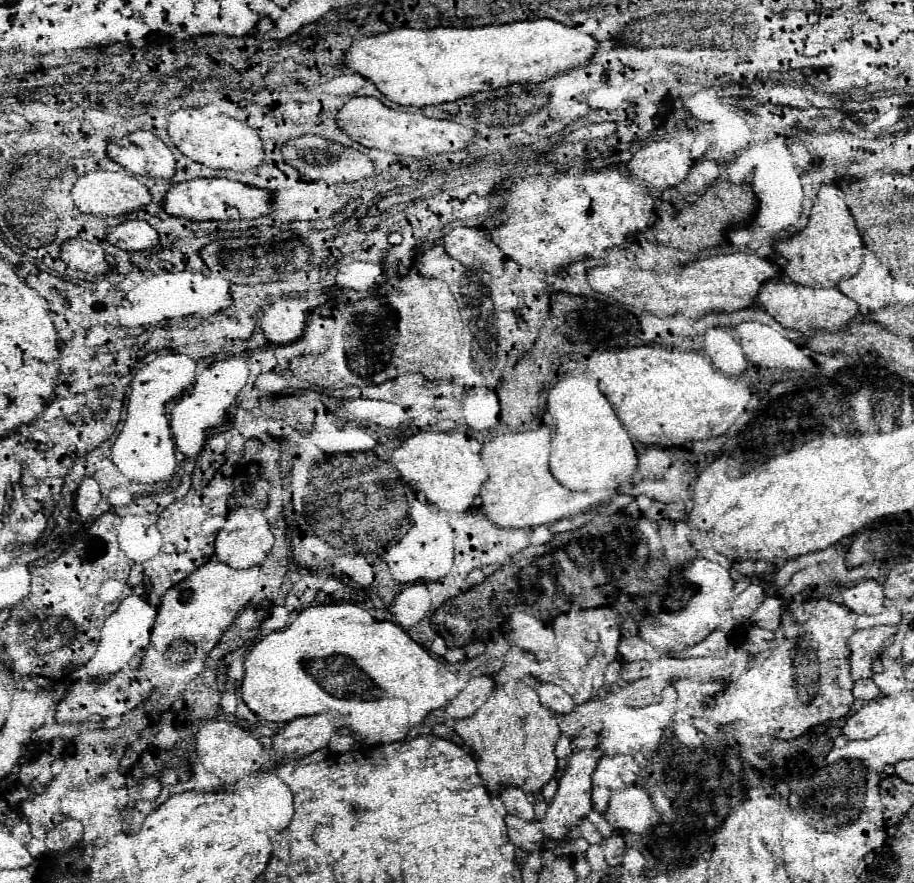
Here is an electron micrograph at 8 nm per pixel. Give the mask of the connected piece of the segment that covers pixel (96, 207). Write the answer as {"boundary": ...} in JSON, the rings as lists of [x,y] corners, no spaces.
{"boundary":[[[119,169],[113,173],[95,171],[91,175],[85,175],[73,187],[73,195],[75,195],[75,201],[79,205],[79,211],[91,213],[91,215],[123,215],[123,213],[129,213],[129,211],[149,203],[147,189],[127,169]]]}

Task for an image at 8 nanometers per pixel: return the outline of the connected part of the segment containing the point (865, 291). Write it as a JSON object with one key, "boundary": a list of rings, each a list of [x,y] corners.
{"boundary":[[[871,253],[863,255],[861,269],[855,275],[839,279],[835,285],[861,309],[879,309],[895,303],[893,277]]]}

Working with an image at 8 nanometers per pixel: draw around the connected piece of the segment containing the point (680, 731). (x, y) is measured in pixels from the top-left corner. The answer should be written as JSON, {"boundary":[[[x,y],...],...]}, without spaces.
{"boundary":[[[679,721],[673,725],[673,733],[677,735],[677,739],[687,745],[687,747],[699,747],[705,739],[705,735],[701,731],[697,731],[689,721]]]}

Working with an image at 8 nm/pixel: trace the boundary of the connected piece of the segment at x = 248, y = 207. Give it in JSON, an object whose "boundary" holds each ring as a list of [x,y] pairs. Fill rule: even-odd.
{"boundary":[[[207,177],[207,179],[193,179],[193,181],[171,185],[165,191],[161,207],[167,215],[179,215],[193,221],[203,221],[203,219],[223,221],[223,219],[241,219],[241,217],[245,219],[261,217],[269,213],[273,201],[275,197],[271,197],[269,191],[261,187],[251,187],[251,185],[223,179],[223,177]]]}

